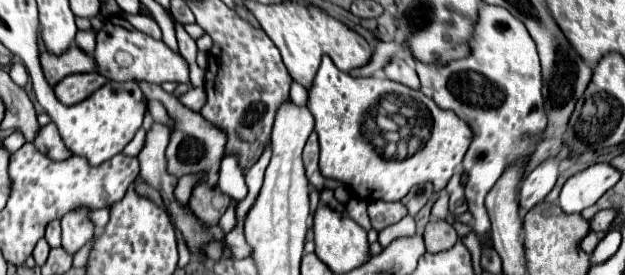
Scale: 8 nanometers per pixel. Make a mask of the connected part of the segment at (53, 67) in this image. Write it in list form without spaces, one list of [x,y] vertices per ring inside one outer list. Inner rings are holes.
[[[70,47],[64,55],[52,55],[52,53],[44,51],[44,53],[40,53],[40,65],[42,65],[46,81],[52,87],[58,81],[62,81],[66,75],[96,71],[94,59],[90,55],[86,55],[84,51],[80,51],[78,47]]]

